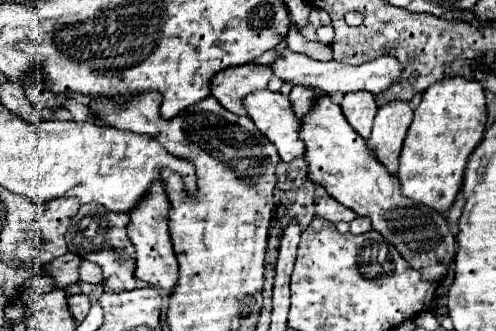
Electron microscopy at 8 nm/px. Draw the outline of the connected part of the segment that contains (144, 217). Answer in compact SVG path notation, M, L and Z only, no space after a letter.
M155 181L151 189L145 193L145 197L129 211L129 223L127 233L131 243L137 251L137 263L135 263L135 277L143 279L155 287L161 287L165 291L173 291L177 283L177 257L173 253L171 237L169 237L169 203L167 195L163 191L163 183Z

